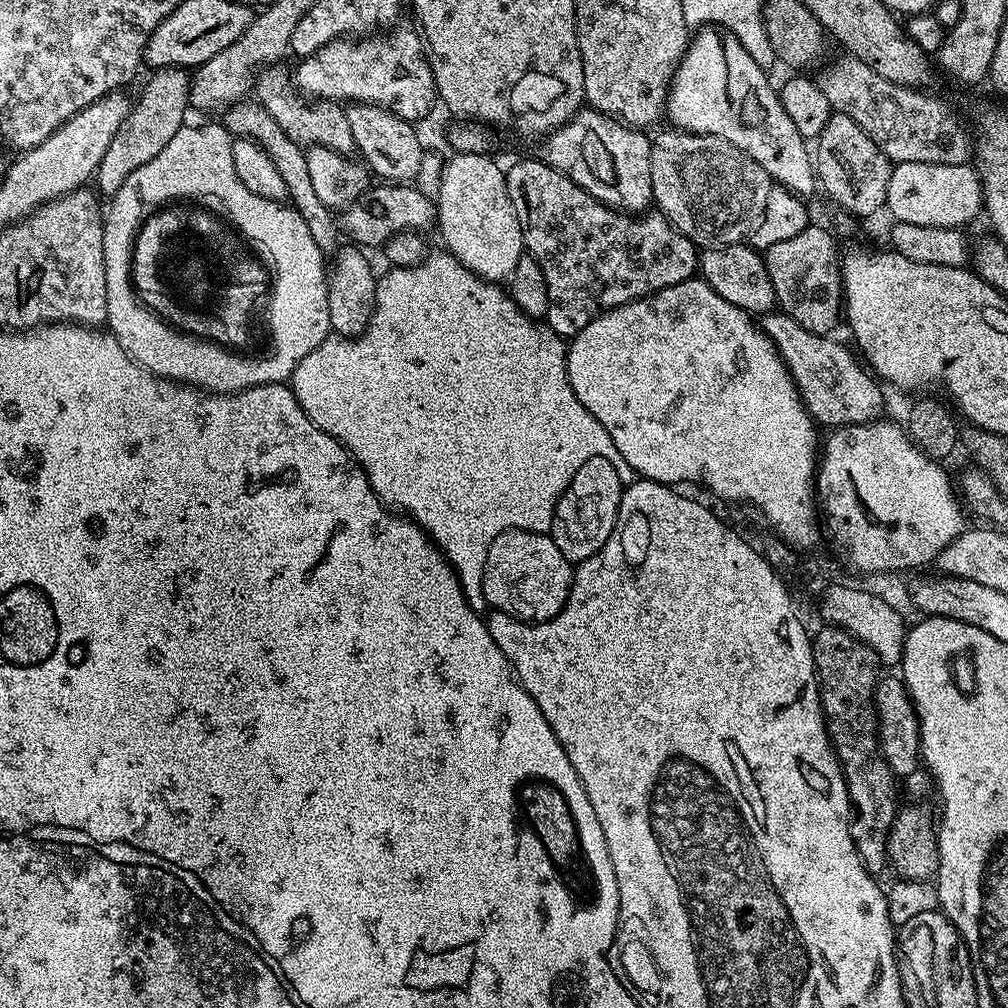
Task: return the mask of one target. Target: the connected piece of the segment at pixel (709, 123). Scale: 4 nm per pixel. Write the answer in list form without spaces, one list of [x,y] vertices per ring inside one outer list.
[[[704,26],[699,29],[700,32],[691,37],[688,42],[688,49],[684,52],[684,57],[680,59],[680,65],[676,68],[676,76],[672,79],[672,86],[668,89],[668,103],[666,105],[667,119],[672,119],[671,127],[682,132],[697,132],[698,134],[706,134],[707,136],[717,136],[718,138],[726,138],[726,142],[730,142],[734,146],[738,146],[738,150],[742,150],[750,158],[754,158],[754,162],[758,162],[758,166],[762,166],[762,170],[766,170],[766,174],[779,187],[787,188],[789,192],[796,193],[801,198],[808,198],[812,191],[817,191],[818,177],[814,167],[814,156],[810,151],[809,141],[804,139],[802,134],[798,134],[794,122],[790,122],[790,117],[786,115],[786,110],[782,110],[782,102],[780,101],[777,89],[772,88],[772,84],[767,80],[765,69],[758,66],[758,62],[754,62],[754,58],[750,58],[750,54],[746,54],[746,46],[742,46],[742,42],[738,42],[738,38],[731,32],[725,32],[715,26]]]

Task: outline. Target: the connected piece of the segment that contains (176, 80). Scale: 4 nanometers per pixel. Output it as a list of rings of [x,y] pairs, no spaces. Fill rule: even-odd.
[[[174,67],[155,69],[151,75],[145,82],[140,97],[135,97],[122,126],[118,126],[110,146],[106,146],[106,154],[102,154],[102,162],[94,177],[95,187],[101,197],[111,198],[120,189],[122,182],[126,182],[126,178],[130,178],[130,174],[138,170],[138,166],[146,166],[146,162],[156,157],[162,146],[166,146],[166,142],[170,142],[170,138],[174,138],[174,134],[185,127],[184,115],[190,112],[188,91],[192,89],[189,73],[185,69]]]

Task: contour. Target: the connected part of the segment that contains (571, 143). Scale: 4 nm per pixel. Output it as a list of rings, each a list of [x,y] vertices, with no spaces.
[[[585,107],[567,124],[543,137],[539,155],[545,164],[582,186],[600,204],[621,214],[640,214],[653,203],[652,140],[648,135],[605,112]]]

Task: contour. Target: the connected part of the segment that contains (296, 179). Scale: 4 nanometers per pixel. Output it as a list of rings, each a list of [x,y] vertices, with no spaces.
[[[248,103],[233,104],[227,109],[222,116],[224,127],[232,133],[233,137],[253,140],[255,144],[266,150],[266,154],[270,154],[270,158],[274,158],[274,166],[278,166],[278,174],[282,174],[282,182],[286,182],[291,207],[304,219],[306,226],[310,226],[310,234],[314,234],[314,242],[318,242],[318,250],[325,254],[335,253],[341,243],[339,240],[342,240],[342,232],[333,209],[322,206],[322,202],[318,202],[318,194],[314,194],[314,185],[310,182],[310,170],[306,170],[305,149],[295,144],[286,134],[286,130],[282,130],[278,122],[274,122],[274,118],[266,111],[263,104]]]

